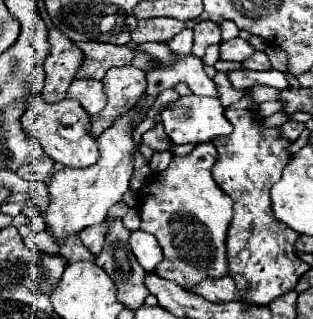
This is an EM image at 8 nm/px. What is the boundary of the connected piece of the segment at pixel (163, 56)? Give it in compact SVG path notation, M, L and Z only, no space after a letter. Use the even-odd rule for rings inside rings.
M147 42L137 47L137 51L155 59L157 69L149 69L145 97L155 97L165 89L173 89L177 83L187 83L195 95L215 97L215 83L205 75L203 61L195 55L177 57L167 43Z

